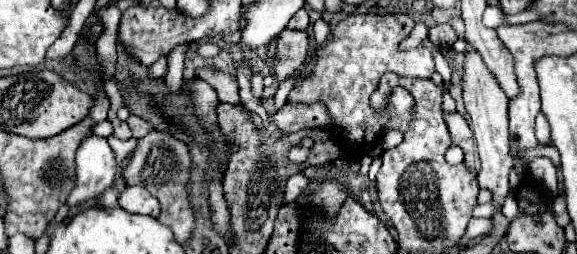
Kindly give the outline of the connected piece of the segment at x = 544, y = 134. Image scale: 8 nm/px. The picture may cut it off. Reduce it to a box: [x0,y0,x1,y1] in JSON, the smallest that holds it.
[536,112,550,142]

